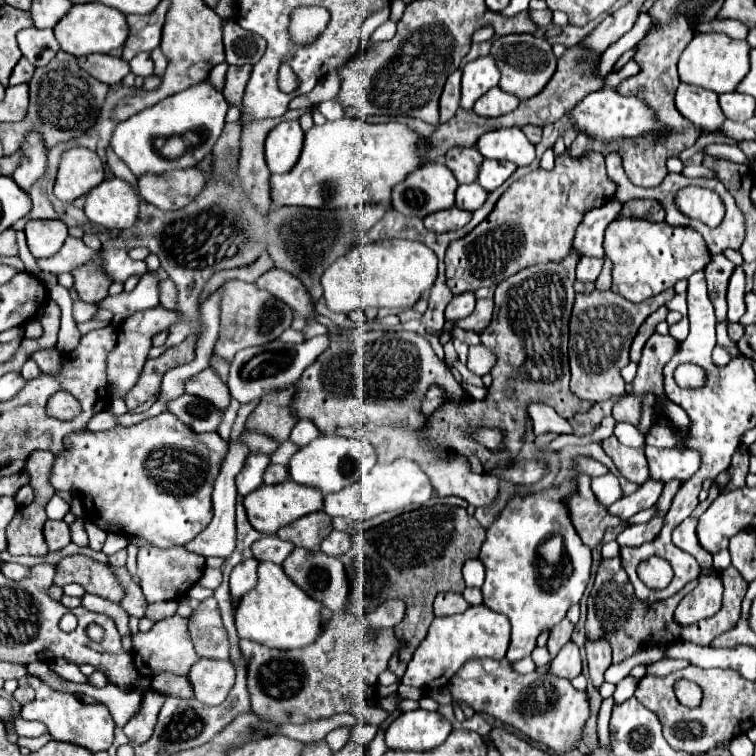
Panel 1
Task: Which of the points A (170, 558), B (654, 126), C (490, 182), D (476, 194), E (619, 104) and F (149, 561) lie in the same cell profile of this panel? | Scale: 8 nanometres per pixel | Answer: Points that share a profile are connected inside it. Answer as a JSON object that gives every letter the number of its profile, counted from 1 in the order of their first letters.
{"A":1,"B":2,"C":3,"D":4,"E":2,"F":1}

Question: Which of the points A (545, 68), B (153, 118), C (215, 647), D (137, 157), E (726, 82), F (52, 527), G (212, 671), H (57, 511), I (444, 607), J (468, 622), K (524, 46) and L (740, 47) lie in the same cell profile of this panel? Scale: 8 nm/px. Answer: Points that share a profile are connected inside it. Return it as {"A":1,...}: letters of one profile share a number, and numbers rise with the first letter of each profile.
{"A":1,"B":2,"C":3,"D":2,"E":4,"F":5,"G":6,"H":7,"I":8,"J":9,"K":1,"L":4}

